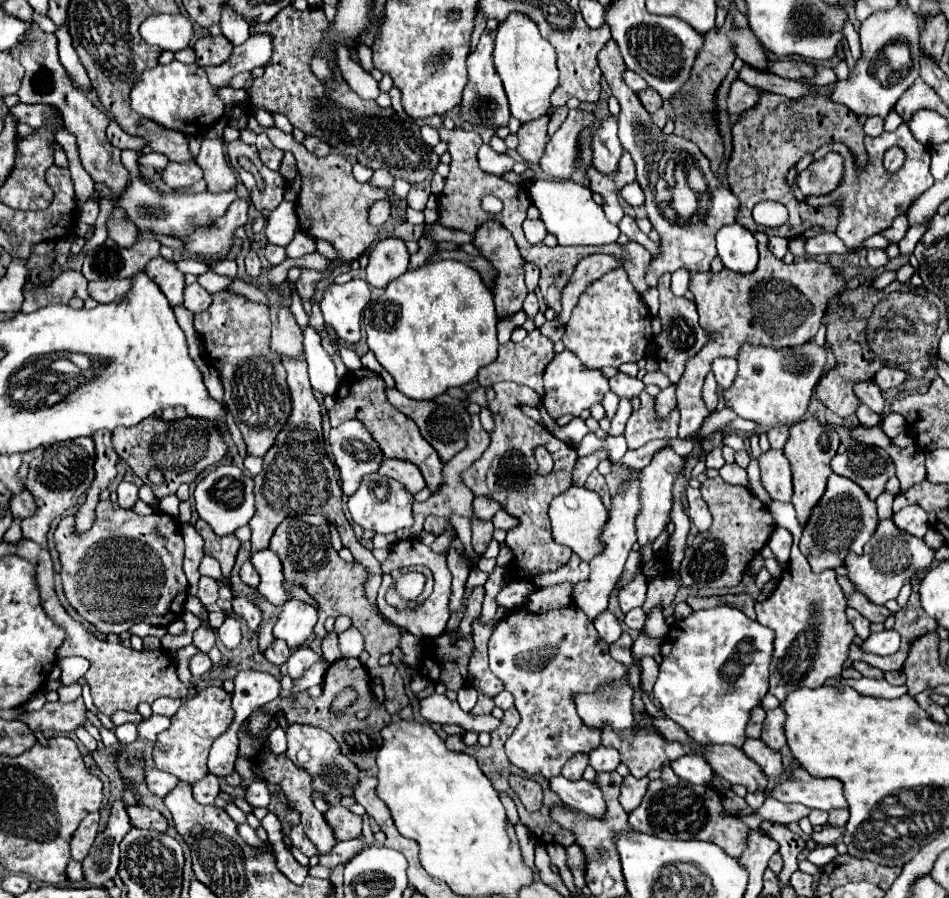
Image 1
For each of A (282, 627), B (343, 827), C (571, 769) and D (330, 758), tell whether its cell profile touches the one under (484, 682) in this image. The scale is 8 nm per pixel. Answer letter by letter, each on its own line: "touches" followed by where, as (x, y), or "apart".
A: apart
B: apart
C: apart
D: apart

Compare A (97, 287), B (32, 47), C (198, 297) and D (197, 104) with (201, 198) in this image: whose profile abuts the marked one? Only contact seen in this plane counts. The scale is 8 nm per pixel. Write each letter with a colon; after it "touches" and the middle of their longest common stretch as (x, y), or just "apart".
A: apart
B: touches (127, 171)
C: apart
D: apart

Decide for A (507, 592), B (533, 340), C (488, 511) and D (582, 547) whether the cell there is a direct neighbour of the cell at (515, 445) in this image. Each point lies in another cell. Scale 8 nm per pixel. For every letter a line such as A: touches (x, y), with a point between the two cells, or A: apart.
A: touches (519, 578)
B: touches (520, 385)
C: touches (491, 499)
D: touches (550, 523)

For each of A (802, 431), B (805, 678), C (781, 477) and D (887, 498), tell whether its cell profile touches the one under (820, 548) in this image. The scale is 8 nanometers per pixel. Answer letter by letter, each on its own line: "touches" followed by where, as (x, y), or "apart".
A: touches (818, 501)
B: touches (807, 558)
C: apart
D: touches (876, 510)

